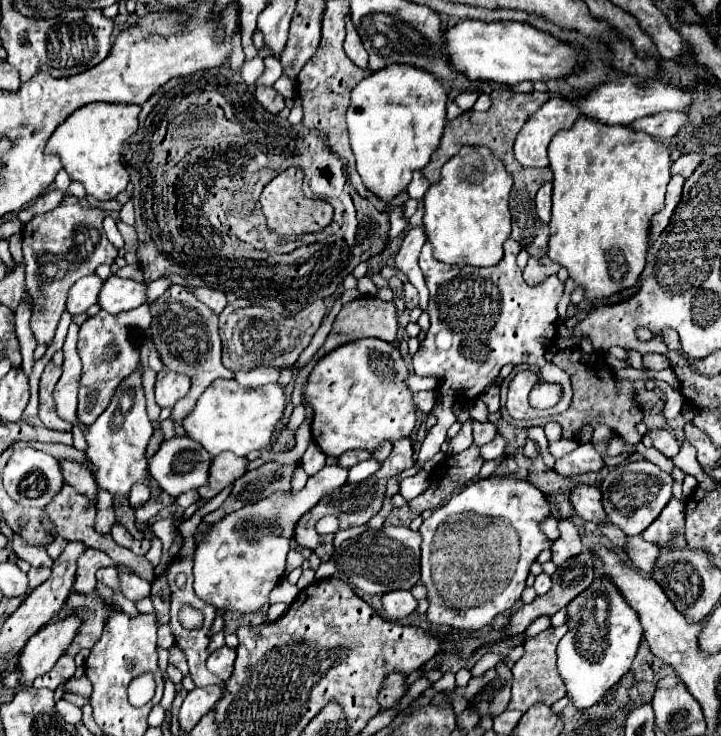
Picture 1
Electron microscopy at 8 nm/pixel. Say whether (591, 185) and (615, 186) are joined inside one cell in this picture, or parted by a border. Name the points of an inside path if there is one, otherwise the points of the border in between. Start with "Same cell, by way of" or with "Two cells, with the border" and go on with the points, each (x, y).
Same cell, by way of (603, 185)

